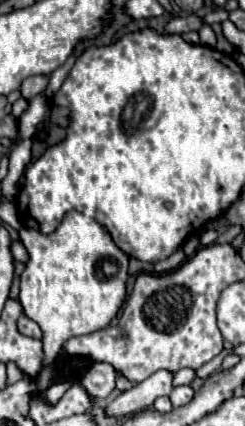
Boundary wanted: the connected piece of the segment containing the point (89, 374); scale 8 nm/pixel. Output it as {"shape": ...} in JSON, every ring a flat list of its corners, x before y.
{"shape":[[105,362,105,364,89,366,89,370,85,370,81,380,93,398,107,398,115,390,117,374,115,368]]}

